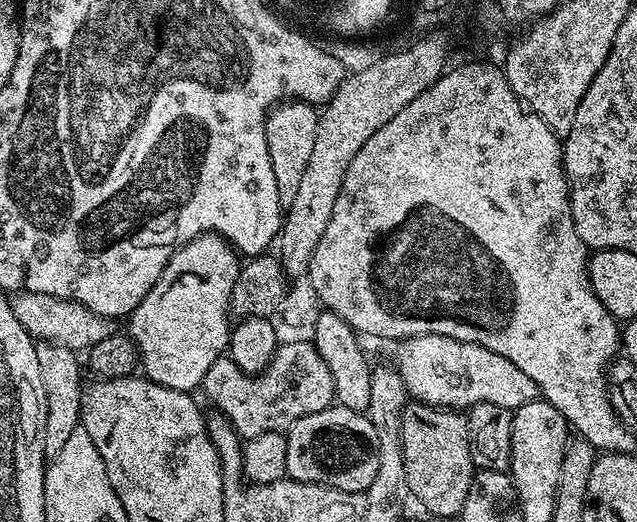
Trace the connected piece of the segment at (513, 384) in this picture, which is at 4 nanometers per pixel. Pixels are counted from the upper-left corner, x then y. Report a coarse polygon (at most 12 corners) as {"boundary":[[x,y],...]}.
{"boundary":[[446,335],[400,344],[406,392],[431,407],[538,398],[511,361]]}

